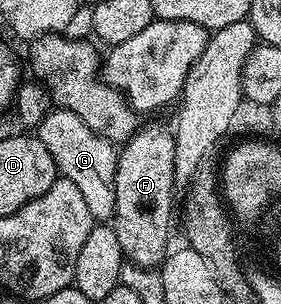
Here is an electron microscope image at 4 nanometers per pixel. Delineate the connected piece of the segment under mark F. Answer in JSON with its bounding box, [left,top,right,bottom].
[110,124,176,268]

